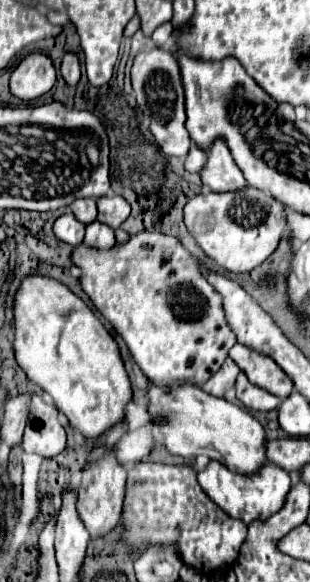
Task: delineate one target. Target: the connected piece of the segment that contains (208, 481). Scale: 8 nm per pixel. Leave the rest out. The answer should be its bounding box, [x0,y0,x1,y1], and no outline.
[198,461,290,525]

